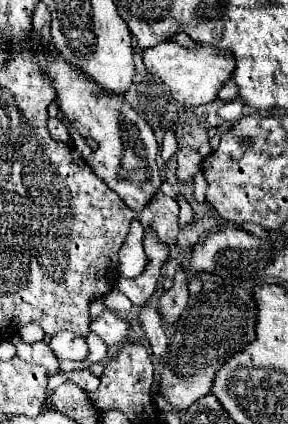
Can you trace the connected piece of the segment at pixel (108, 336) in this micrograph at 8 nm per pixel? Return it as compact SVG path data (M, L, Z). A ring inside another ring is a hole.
M109 309L101 311L95 319L89 321L89 331L99 335L105 345L117 345L117 343L125 341L129 329L131 329L129 323L121 317L117 317L115 313L111 313Z

